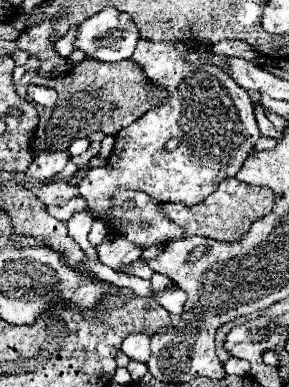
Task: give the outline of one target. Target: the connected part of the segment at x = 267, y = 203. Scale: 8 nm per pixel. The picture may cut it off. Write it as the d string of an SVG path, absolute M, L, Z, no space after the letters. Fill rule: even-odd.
M227 178L219 184L219 188L209 198L205 198L205 202L191 206L191 208L187 208L183 204L165 204L163 212L173 222L183 226L187 236L203 234L203 236L209 236L215 240L233 242L245 234L245 228L249 228L249 224L253 220L257 220L257 216L265 216L265 212L269 212L271 206L273 206L273 192L269 188L249 186L245 182L239 182L237 178Z

